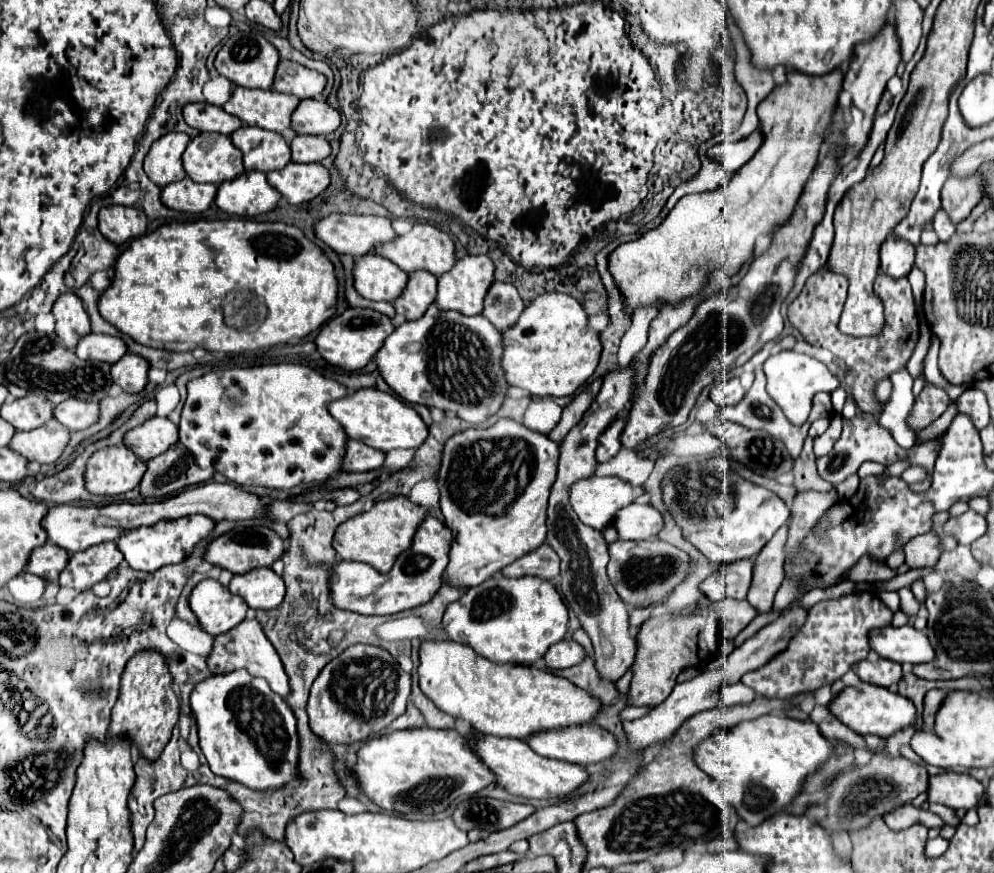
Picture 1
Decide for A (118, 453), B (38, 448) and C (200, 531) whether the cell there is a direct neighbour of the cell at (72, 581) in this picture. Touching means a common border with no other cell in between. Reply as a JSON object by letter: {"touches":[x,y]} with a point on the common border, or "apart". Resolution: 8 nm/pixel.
{"A":"apart","B":"apart","C":{"touches":[120,551]}}

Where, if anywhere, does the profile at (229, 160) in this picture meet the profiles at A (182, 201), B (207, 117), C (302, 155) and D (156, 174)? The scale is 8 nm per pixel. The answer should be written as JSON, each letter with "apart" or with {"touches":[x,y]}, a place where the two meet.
{"A":{"touches":[201,182]},"B":{"touches":[216,132]},"C":"apart","D":{"touches":[182,159]}}

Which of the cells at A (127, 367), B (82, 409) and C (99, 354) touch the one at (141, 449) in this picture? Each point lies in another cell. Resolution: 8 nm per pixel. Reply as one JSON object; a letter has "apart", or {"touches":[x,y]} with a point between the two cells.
{"A":"apart","B":"apart","C":"apart"}

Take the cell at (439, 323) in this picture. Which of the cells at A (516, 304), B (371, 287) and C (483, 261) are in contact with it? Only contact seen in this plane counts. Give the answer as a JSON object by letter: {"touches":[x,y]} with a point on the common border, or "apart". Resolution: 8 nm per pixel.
{"A":{"touches":[490,321]},"B":"apart","C":{"touches":[455,310]}}

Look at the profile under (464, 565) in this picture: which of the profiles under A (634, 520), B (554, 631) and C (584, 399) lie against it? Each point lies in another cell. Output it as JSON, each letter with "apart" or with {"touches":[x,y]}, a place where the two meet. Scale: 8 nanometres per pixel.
{"A":"apart","B":{"touches":[480,583]},"C":{"touches":[552,439]}}

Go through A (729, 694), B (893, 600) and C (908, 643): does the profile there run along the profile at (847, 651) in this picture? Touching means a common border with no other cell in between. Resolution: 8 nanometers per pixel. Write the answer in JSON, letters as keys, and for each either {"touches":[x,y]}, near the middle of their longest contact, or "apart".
{"A":{"touches":[746,685]},"B":{"touches":[885,604]},"C":{"touches":[873,631]}}

